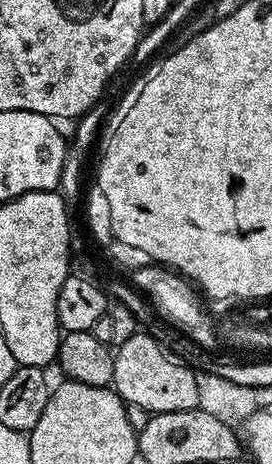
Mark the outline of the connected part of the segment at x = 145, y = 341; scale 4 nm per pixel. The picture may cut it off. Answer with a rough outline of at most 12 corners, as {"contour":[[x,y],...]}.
{"contour":[[146,331],[114,349],[113,388],[149,413],[199,407],[196,369]]}

